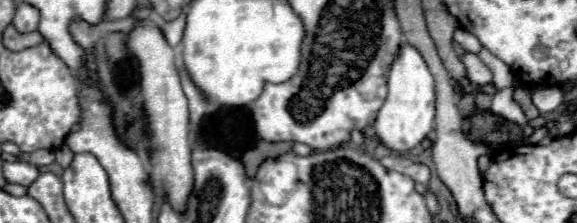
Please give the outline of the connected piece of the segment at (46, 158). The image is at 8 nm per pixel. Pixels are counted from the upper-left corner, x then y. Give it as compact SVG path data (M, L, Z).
M36 150L32 154L20 154L20 160L34 164L34 166L48 166L54 162L54 152L52 150Z

